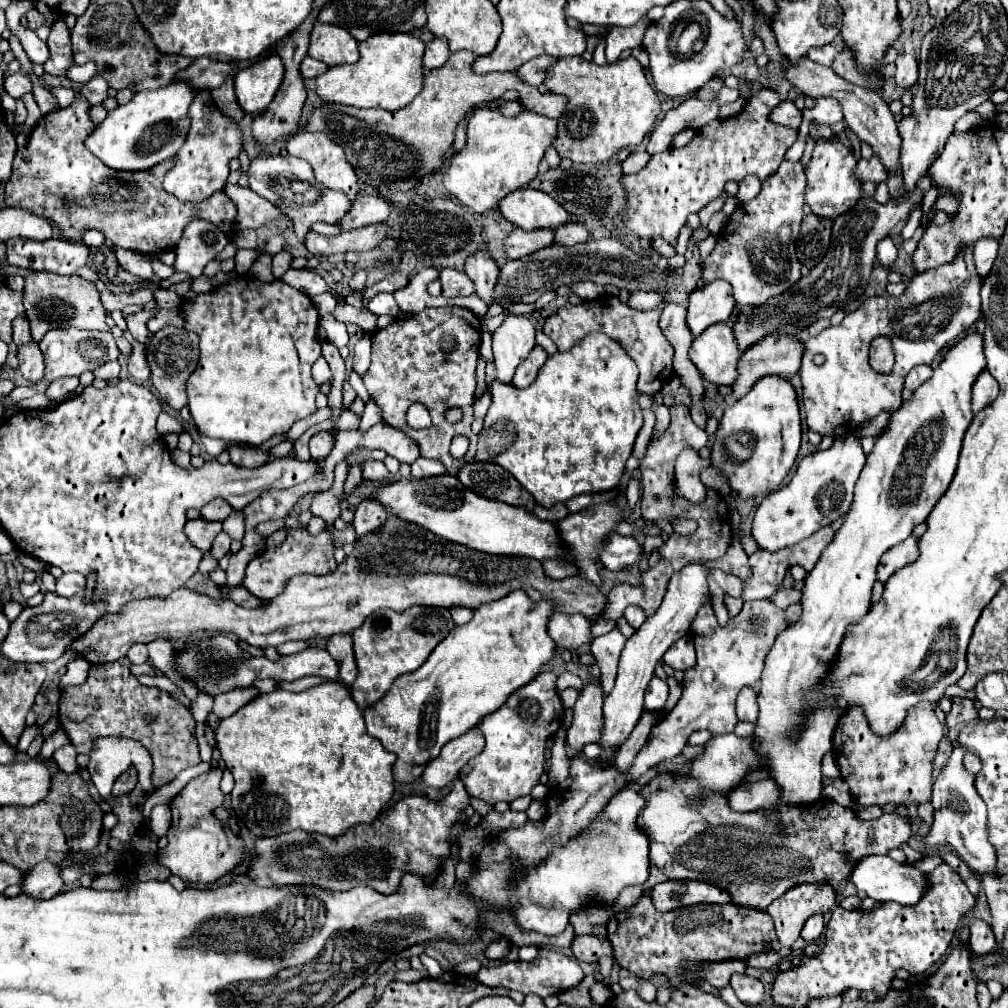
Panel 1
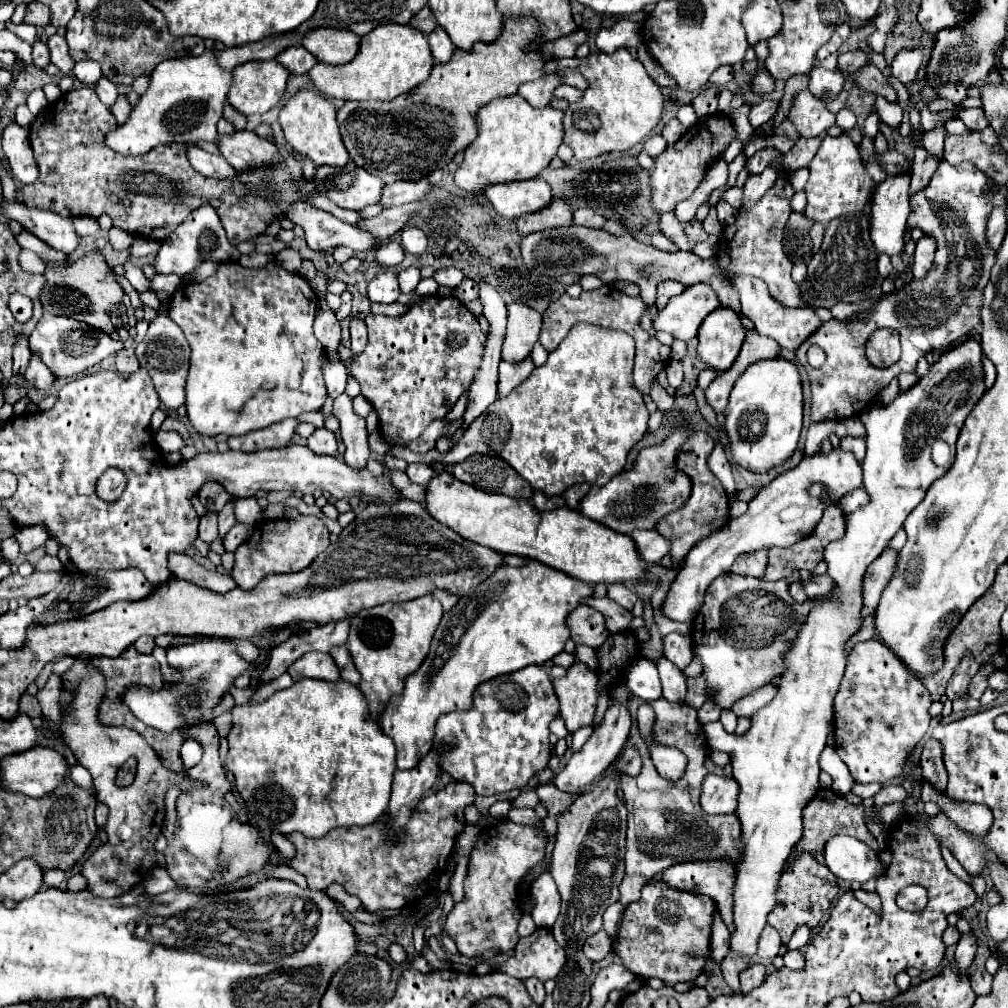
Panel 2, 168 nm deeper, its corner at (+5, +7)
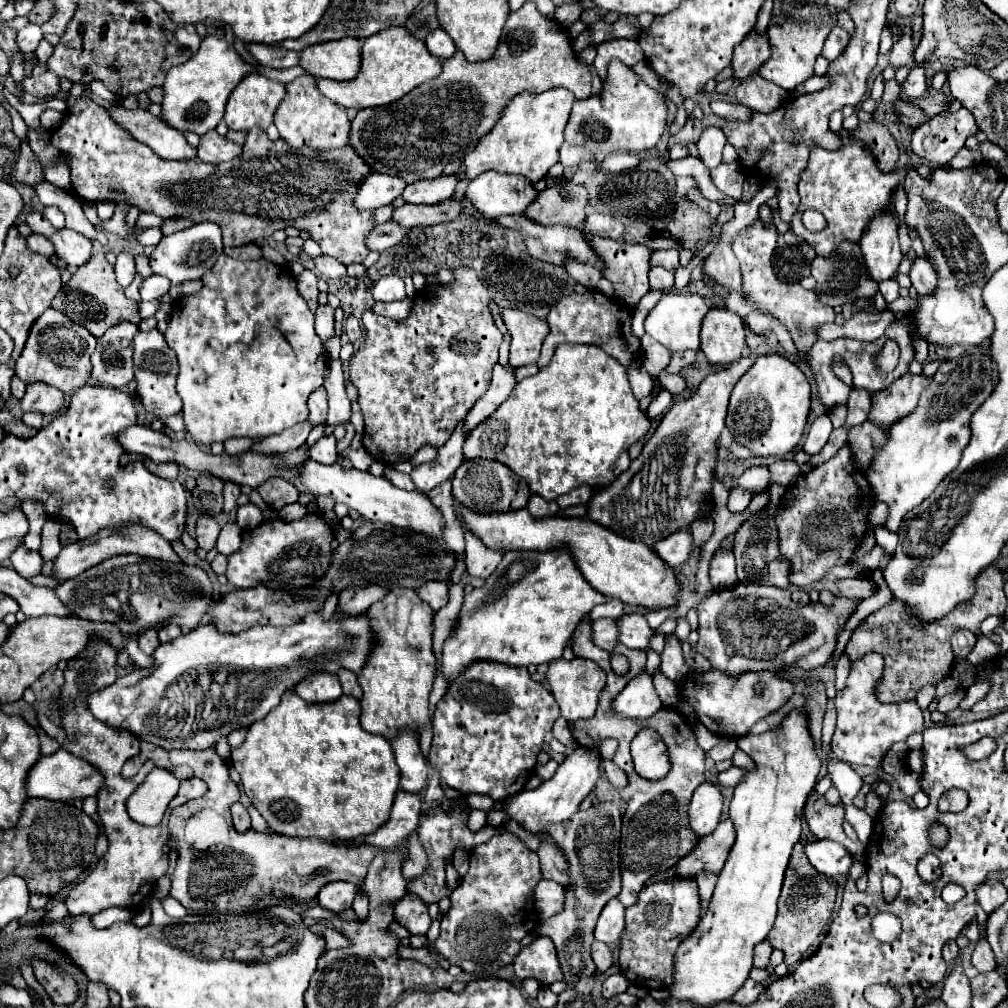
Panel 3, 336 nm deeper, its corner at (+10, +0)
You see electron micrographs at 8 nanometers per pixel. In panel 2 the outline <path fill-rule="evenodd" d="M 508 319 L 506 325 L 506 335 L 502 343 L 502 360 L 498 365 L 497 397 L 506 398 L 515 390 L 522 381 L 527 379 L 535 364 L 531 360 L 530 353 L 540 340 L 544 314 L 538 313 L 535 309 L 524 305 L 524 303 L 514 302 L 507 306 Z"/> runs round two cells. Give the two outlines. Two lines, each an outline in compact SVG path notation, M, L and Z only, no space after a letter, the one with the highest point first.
M519 302L510 303L507 309L502 360L508 363L520 363L530 357L534 346L540 340L544 314Z
M531 356L520 363L508 363L501 360L498 365L497 397L506 398L522 381L527 379L535 369Z

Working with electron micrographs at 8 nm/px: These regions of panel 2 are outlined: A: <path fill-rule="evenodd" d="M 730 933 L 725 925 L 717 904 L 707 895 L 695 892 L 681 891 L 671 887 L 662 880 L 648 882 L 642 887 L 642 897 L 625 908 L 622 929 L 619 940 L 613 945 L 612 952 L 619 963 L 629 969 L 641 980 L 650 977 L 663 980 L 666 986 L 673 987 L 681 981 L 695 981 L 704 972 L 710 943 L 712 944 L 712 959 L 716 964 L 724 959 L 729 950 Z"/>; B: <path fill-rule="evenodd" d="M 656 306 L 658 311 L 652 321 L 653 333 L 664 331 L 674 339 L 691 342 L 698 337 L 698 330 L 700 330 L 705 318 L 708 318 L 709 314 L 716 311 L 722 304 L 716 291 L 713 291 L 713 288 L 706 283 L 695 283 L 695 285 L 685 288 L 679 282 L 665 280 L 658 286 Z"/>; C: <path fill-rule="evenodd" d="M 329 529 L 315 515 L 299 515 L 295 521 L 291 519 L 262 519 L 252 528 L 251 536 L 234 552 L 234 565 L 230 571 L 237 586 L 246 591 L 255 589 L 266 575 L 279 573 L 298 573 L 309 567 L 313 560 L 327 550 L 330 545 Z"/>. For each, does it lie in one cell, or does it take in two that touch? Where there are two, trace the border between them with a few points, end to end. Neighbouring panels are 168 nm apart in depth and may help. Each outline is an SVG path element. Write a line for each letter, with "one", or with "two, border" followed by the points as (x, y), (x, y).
A: two, border (714, 904), (710, 926), (711, 942)
B: two, border (686, 288), (675, 294), (664, 305), (658, 307)
C: one

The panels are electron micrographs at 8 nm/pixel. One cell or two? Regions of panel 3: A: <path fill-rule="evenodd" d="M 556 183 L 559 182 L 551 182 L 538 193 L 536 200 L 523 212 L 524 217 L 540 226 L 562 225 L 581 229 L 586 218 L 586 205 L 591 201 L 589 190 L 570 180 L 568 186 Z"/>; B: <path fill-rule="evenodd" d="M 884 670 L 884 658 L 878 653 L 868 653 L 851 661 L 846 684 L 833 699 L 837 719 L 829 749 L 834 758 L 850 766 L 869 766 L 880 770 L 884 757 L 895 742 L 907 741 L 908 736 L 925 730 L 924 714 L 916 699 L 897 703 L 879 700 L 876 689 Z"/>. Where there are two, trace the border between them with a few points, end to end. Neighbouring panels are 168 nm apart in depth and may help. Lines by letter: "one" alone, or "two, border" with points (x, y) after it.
A: one
B: one

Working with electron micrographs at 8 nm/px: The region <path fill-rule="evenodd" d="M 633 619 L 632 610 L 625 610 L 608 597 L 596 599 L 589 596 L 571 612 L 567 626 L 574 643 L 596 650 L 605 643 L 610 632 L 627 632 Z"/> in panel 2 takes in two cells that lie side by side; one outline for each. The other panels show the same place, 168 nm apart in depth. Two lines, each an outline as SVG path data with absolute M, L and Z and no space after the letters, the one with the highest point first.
M589 596L582 599L582 604L587 604L600 611L605 617L607 629L612 633L627 632L634 619L632 610L625 610L623 606L609 600L608 597L596 599Z
M581 604L571 612L567 626L574 643L588 645L594 650L601 647L610 636L603 614L587 604Z

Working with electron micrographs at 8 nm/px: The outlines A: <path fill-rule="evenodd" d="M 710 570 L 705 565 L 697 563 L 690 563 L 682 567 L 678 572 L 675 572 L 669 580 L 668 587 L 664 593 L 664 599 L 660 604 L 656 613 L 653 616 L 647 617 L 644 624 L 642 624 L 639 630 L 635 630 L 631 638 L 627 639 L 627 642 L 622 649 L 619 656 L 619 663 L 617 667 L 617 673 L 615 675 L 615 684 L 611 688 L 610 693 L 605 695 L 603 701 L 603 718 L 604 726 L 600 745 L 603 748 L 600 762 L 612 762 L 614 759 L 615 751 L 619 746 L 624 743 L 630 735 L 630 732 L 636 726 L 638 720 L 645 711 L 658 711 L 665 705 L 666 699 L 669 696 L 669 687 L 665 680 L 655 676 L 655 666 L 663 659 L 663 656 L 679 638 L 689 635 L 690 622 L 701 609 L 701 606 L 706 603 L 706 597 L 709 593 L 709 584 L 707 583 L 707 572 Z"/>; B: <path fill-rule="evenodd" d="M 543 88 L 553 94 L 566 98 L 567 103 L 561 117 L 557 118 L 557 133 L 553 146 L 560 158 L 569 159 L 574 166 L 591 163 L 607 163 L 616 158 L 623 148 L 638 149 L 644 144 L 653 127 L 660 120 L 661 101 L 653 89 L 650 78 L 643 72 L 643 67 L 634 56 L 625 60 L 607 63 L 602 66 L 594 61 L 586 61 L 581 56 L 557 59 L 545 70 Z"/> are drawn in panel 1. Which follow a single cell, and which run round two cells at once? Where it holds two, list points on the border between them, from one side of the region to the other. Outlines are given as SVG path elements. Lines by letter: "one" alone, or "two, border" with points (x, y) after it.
A: two, border (654, 675), (647, 683), (643, 693), (642, 704), (645, 710)
B: one

